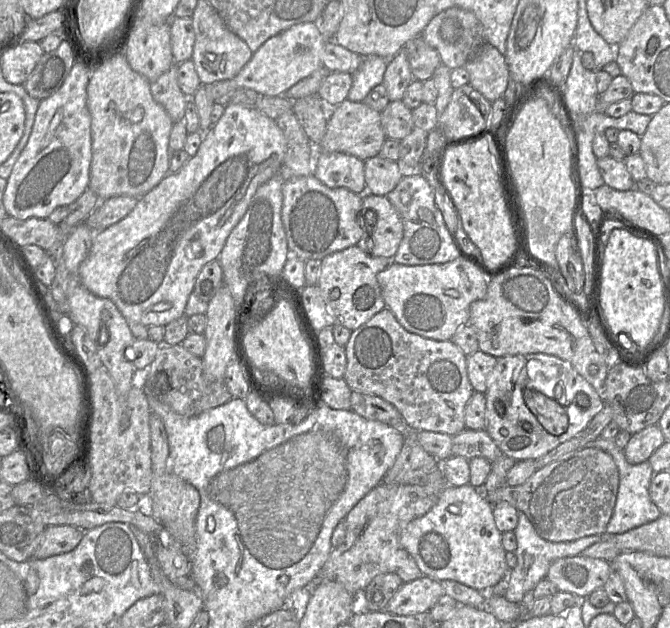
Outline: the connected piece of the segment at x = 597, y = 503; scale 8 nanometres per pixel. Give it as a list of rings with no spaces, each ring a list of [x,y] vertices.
[[[583,448],[567,453],[540,469],[523,484],[505,485],[484,493],[495,504],[508,502],[523,512],[538,536],[549,542],[570,542],[606,533],[619,487],[619,471],[612,456],[599,448]]]

